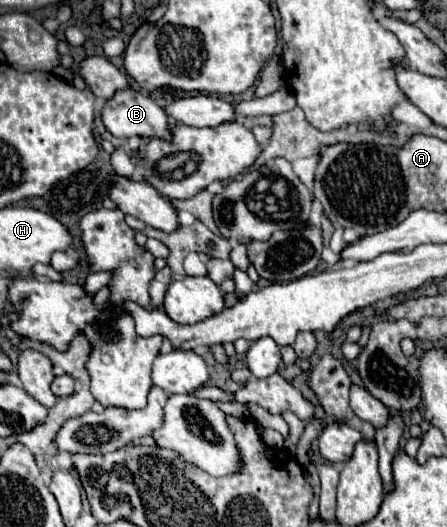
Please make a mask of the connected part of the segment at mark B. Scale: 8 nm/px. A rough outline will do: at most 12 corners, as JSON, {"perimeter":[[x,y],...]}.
{"perimeter":[[131,88],[105,102],[101,118],[119,138],[171,140],[171,118]]}

